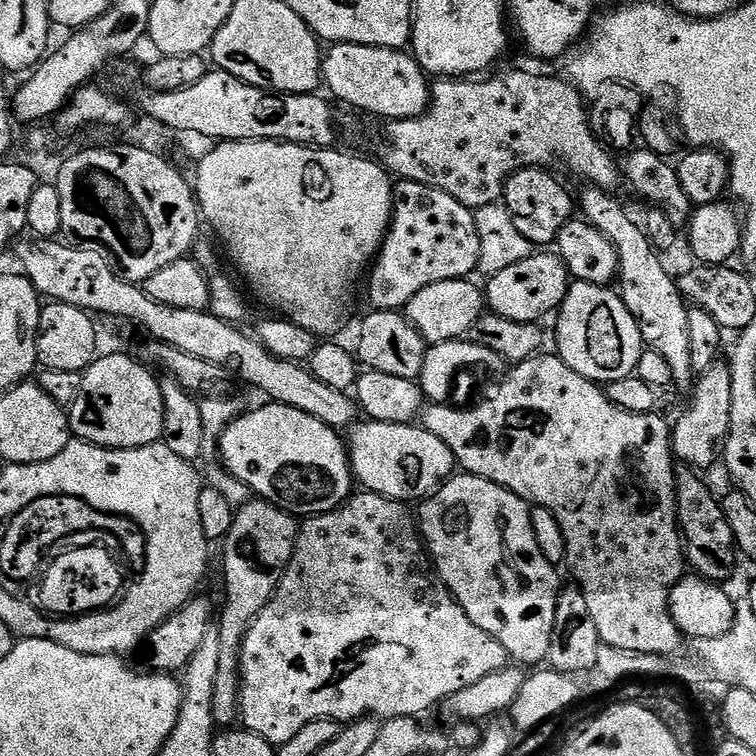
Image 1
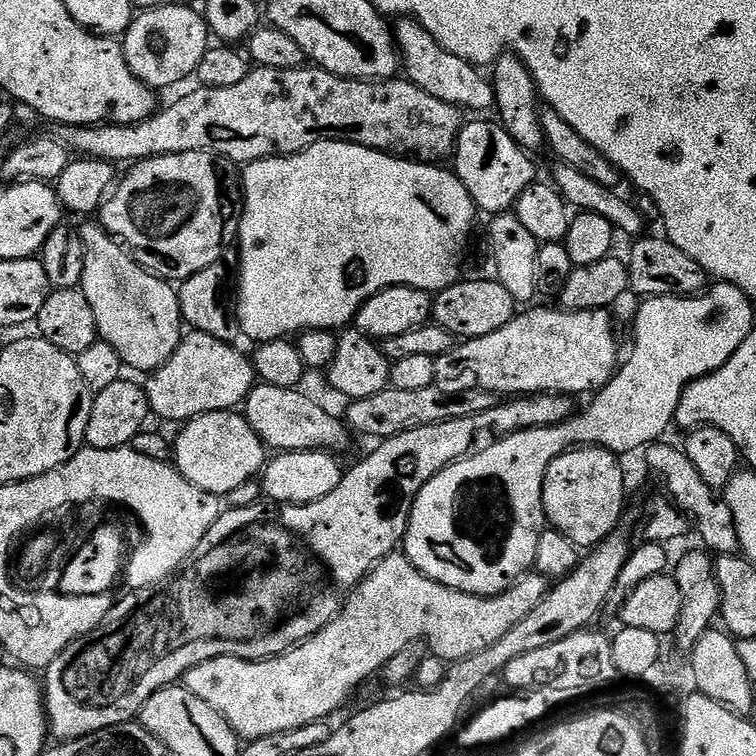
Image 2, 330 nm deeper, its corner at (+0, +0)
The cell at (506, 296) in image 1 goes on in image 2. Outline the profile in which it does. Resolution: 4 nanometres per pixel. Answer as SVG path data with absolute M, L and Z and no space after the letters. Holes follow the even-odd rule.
M461 278L449 288L443 288L442 291L435 293L432 296L432 314L430 317L431 323L436 324L444 332L449 332L454 338L459 338L461 341L477 340L486 334L494 334L494 330L502 330L502 326L506 326L512 321L513 316L517 315L518 305L509 293L506 291L506 286L502 286L495 278L488 280L467 280Z

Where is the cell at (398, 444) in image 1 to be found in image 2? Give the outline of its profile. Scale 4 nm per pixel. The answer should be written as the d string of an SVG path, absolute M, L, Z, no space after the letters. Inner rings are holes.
M260 382L252 393L244 399L242 415L245 422L258 434L258 438L269 449L282 452L314 452L317 450L337 450L350 436L349 429L340 424L319 404L311 400L304 390L270 386Z

